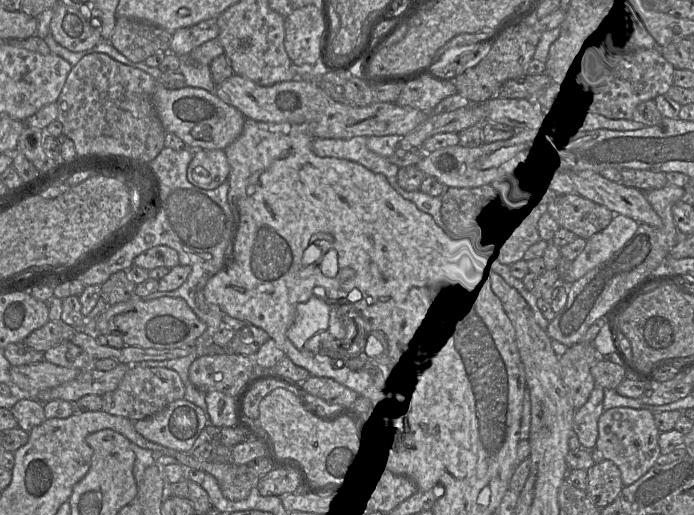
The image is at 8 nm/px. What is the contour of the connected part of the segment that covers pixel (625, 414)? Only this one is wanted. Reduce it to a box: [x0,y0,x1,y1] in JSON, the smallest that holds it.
[595,407,661,486]

